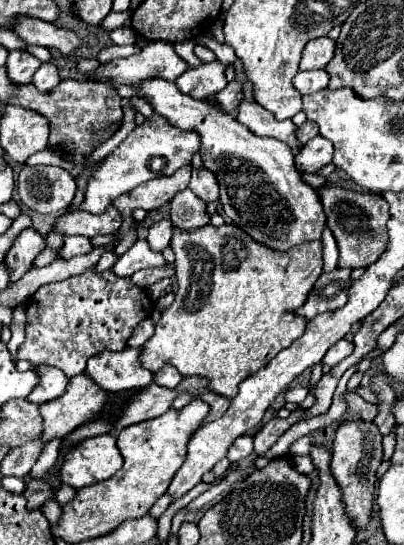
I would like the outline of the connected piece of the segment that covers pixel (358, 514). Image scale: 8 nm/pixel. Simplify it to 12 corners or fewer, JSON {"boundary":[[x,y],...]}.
{"boundary":[[374,421],[336,429],[332,475],[350,519],[370,519],[382,435]]}

